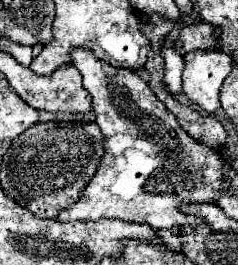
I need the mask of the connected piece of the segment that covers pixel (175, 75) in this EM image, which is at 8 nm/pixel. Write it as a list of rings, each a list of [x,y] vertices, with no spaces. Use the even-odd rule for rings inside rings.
[[[165,42],[165,46],[163,46],[161,52],[163,52],[161,56],[165,60],[165,78],[163,78],[165,86],[171,92],[181,92],[181,72],[185,68],[185,60],[173,48],[169,48],[167,42]]]

